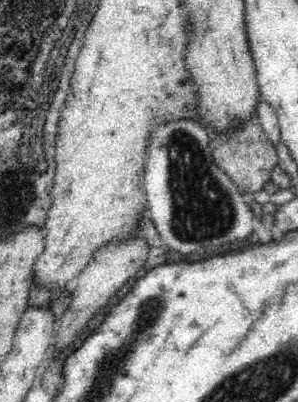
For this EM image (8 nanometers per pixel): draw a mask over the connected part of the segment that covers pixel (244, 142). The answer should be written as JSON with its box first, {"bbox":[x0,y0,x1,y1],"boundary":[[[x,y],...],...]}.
{"bbox":[209,117,278,197],"boundary":[[[254,117],[254,121],[250,121],[250,125],[246,125],[238,137],[234,137],[234,145],[226,145],[226,141],[209,141],[209,146],[217,166],[236,184],[238,192],[246,197],[264,190],[264,185],[271,179],[271,173],[278,163],[276,148],[268,140],[258,117]]]}

